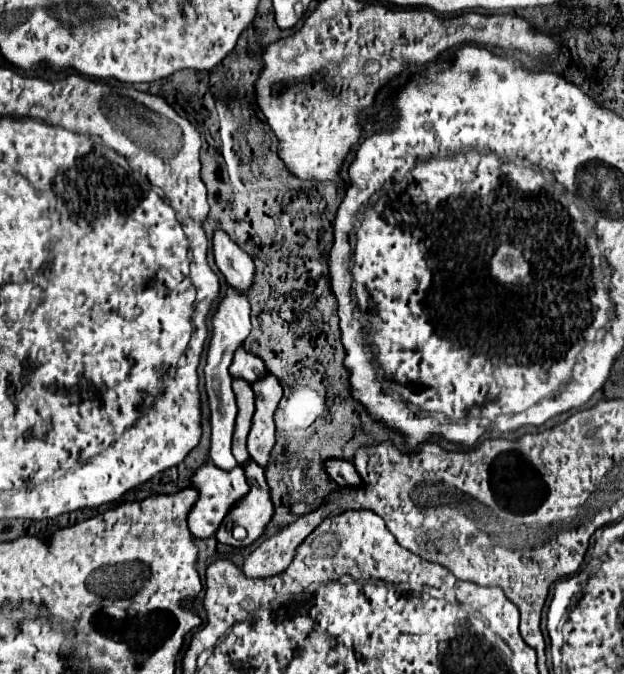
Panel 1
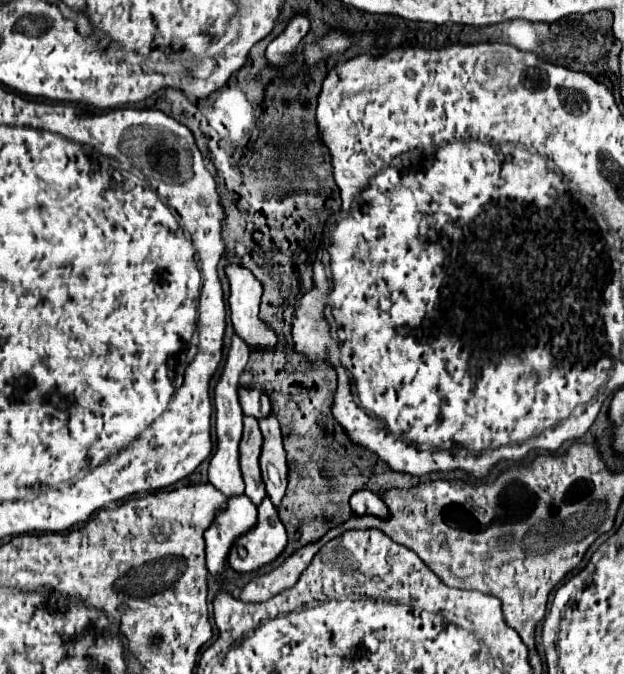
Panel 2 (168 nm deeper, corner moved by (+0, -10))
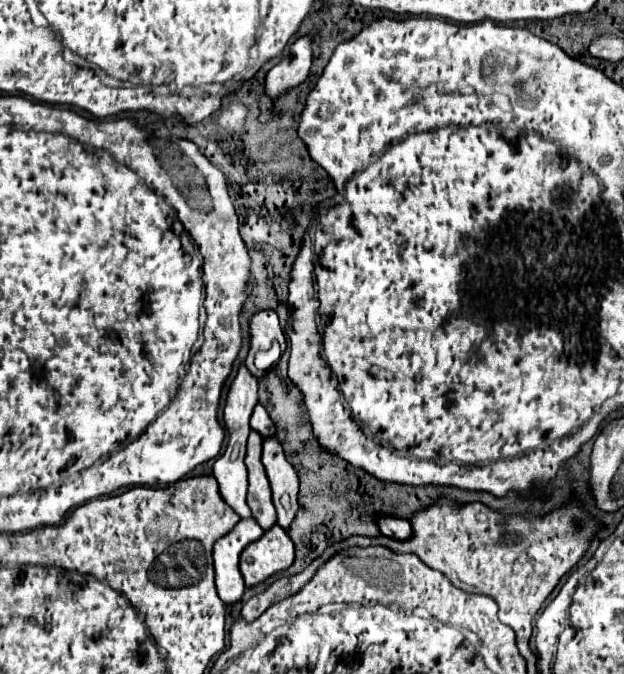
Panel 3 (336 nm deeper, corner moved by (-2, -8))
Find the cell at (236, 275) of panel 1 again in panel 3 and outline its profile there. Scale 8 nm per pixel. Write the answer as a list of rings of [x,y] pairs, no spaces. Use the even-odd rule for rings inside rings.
[[[275,313],[273,315],[251,315],[251,319],[249,319],[249,353],[247,353],[245,365],[255,377],[263,375],[263,371],[259,371],[253,363],[255,353],[259,349],[269,349],[273,341],[279,341],[281,349],[285,349],[285,337],[279,327],[277,315]]]

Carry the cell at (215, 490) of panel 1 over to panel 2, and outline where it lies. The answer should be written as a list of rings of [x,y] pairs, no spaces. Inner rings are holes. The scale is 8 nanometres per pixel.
[[[245,497],[227,499],[227,509],[217,515],[213,525],[205,531],[207,543],[207,571],[217,577],[227,569],[227,555],[235,539],[245,535],[257,523],[257,507]]]

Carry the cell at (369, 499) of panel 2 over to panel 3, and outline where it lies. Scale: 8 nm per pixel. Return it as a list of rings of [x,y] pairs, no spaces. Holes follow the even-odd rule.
[[[377,515],[375,523],[379,527],[379,531],[387,537],[409,537],[409,521],[407,519],[399,519],[399,517],[391,517],[391,515]]]

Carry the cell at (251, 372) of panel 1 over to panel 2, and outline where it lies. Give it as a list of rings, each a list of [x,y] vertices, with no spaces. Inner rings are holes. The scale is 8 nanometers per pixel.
[[[241,387],[239,401],[241,401],[241,407],[243,407],[245,415],[251,415],[255,419],[263,419],[263,417],[271,415],[269,397],[263,395],[259,389],[243,389]]]

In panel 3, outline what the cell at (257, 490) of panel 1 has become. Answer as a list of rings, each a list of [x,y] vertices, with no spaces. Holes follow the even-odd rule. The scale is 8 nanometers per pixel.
[[[277,523],[261,539],[249,543],[241,553],[241,575],[245,583],[257,585],[273,573],[287,569],[295,559],[293,541]]]

